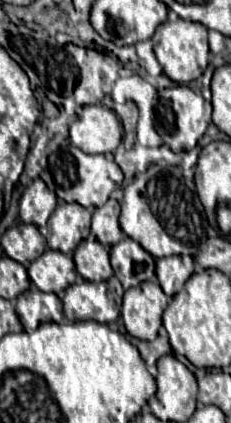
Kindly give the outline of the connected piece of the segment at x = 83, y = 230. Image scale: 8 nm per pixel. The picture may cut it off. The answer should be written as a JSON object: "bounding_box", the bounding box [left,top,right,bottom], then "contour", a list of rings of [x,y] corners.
{"bounding_box":[48,203,90,255],"contour":[[[60,203],[48,219],[48,247],[70,255],[90,235],[90,213],[78,203]]]}

